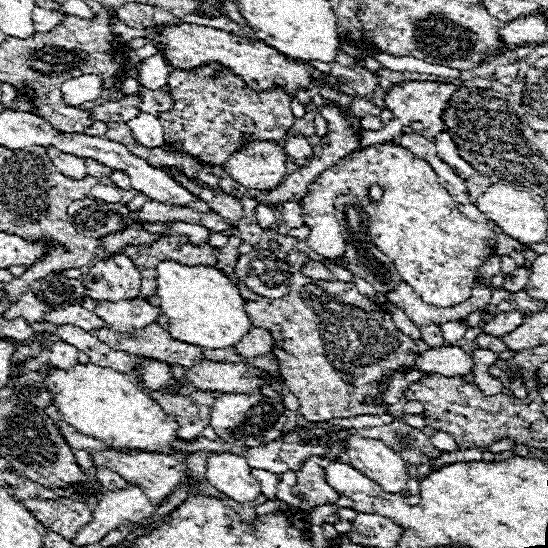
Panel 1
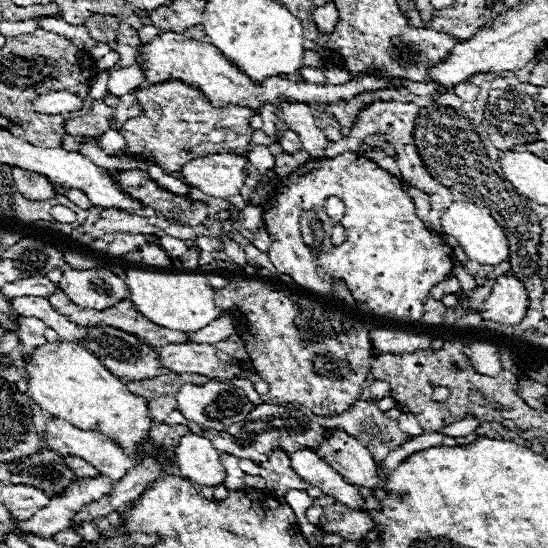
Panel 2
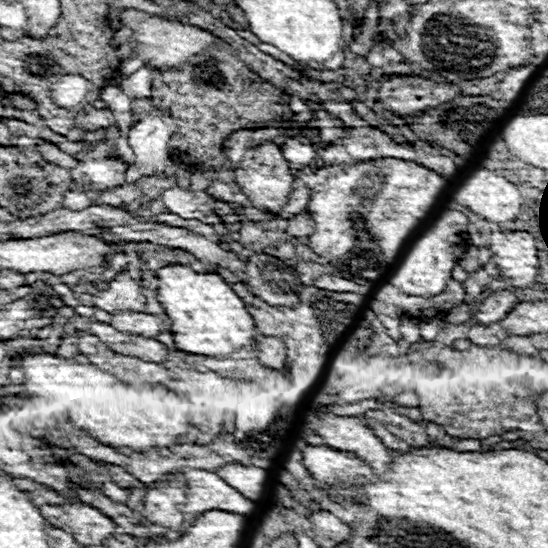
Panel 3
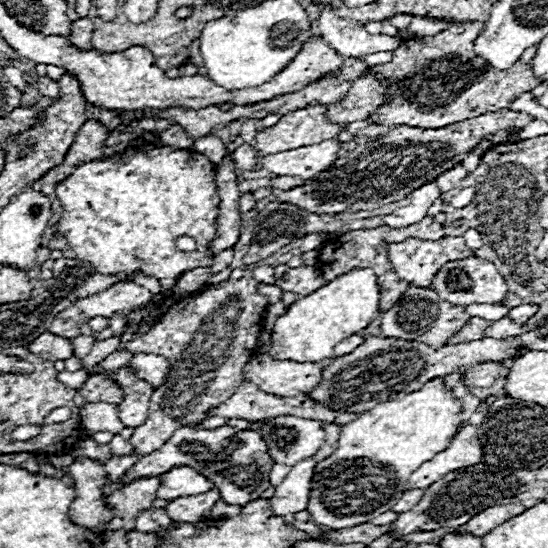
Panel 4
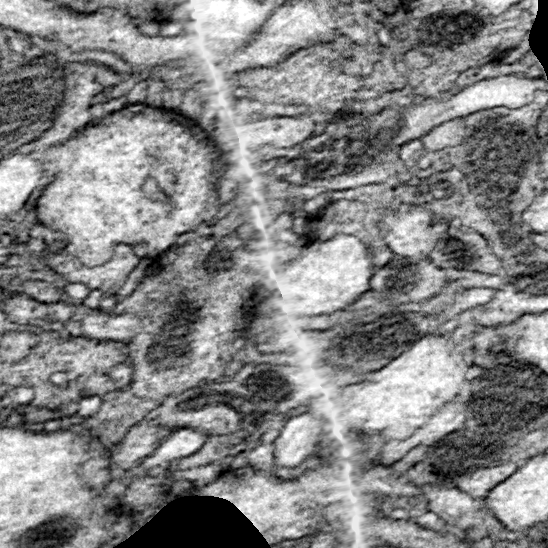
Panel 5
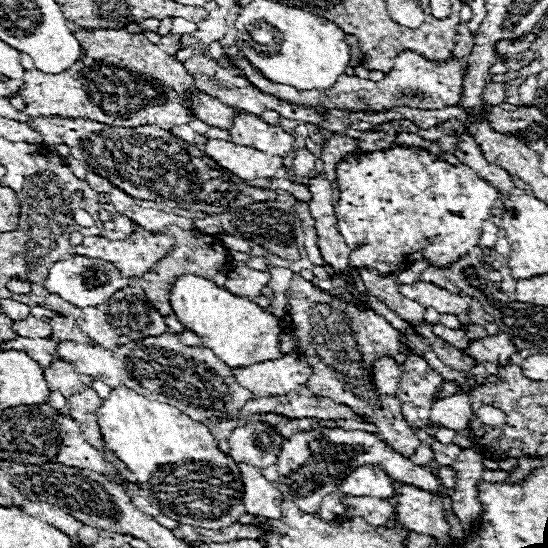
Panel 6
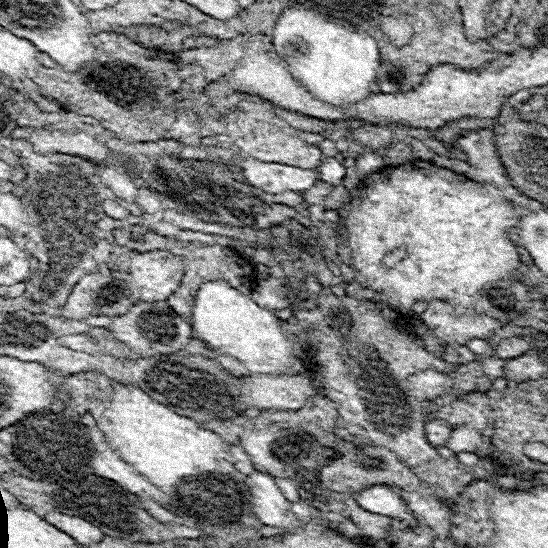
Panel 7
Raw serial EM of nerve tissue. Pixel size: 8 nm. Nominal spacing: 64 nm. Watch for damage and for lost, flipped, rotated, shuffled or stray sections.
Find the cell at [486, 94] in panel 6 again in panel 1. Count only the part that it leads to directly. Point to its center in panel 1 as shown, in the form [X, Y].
[506, 74]

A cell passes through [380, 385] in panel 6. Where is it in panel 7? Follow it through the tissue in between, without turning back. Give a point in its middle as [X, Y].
[427, 385]

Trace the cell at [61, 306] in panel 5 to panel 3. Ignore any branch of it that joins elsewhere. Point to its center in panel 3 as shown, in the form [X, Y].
[494, 335]

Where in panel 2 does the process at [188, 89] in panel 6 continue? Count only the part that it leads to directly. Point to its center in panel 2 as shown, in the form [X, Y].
[7, 82]

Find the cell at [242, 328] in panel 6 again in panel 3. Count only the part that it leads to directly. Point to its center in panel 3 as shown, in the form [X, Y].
[207, 316]

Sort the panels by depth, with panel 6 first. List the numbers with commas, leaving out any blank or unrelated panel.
6, 4, 7, 5, 2, 1, 3

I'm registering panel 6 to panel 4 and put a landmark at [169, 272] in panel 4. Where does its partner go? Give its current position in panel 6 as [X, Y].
[378, 272]

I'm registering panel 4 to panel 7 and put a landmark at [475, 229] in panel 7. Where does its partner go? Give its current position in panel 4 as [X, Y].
[100, 208]

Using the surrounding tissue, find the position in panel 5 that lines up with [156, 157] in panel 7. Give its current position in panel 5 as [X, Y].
[403, 110]

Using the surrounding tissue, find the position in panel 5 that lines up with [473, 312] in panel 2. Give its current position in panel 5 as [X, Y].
[14, 257]

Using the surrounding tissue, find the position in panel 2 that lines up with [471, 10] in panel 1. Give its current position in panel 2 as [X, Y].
[433, 24]

